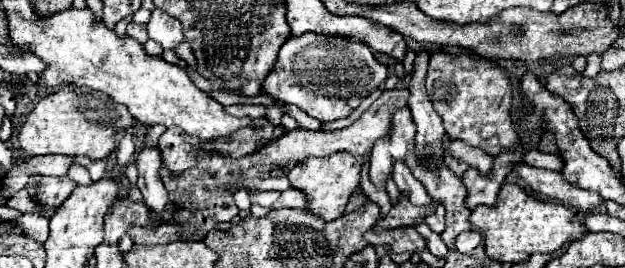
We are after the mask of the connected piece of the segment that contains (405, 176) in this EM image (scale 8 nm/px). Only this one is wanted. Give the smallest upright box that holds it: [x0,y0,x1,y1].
[392,160,432,206]

